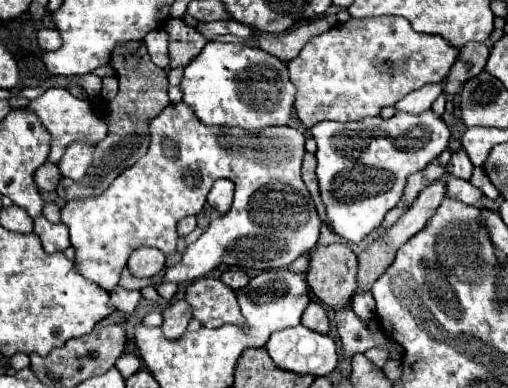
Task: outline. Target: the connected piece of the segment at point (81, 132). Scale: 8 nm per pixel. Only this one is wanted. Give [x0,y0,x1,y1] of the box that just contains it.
[25,87,107,163]

